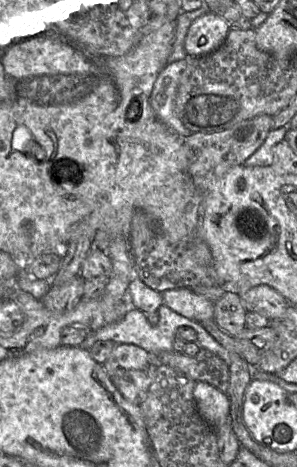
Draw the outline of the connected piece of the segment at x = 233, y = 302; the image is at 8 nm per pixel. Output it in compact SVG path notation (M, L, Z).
M228 290L214 304L213 319L220 328L233 337L245 328L247 310L238 293Z

